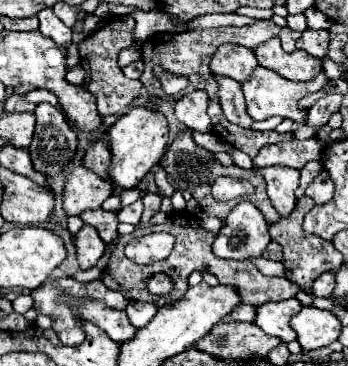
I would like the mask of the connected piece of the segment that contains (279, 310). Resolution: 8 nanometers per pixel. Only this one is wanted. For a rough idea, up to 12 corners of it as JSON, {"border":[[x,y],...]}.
{"border":[[296,298],[258,306],[256,324],[282,342],[296,340]]}

